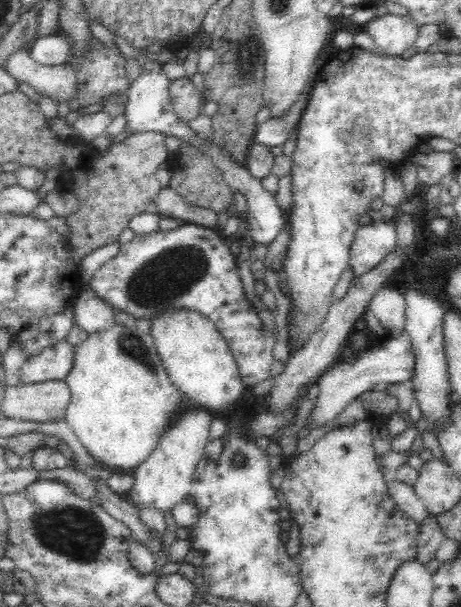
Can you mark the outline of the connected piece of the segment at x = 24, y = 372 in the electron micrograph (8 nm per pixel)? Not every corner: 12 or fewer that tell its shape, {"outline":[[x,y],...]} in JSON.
{"outline":[[56,342],[25,360],[20,381],[65,381],[74,348]]}

